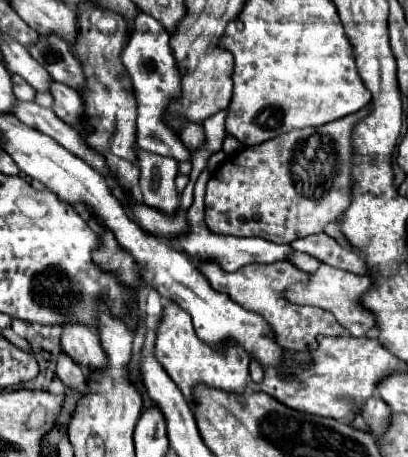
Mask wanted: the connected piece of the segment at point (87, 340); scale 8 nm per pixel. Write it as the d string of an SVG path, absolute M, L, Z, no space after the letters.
M65 325L61 335L61 347L63 353L69 355L79 367L89 367L89 371L107 365L107 355L91 327Z

